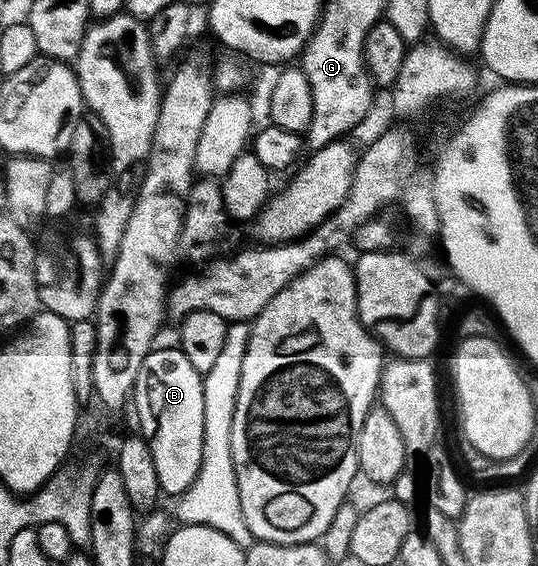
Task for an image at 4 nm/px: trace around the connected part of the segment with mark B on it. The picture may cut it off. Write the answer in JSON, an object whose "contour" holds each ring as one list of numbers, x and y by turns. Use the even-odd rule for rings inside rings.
{"contour":[[155,347,140,363,132,406,138,412,141,436,147,438,158,472,158,488,177,499,192,487,204,455,204,387,203,374,188,363,181,348]]}

